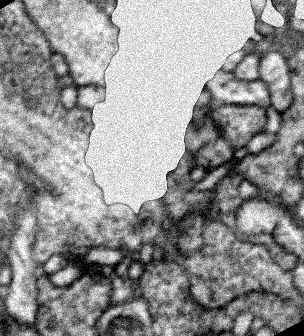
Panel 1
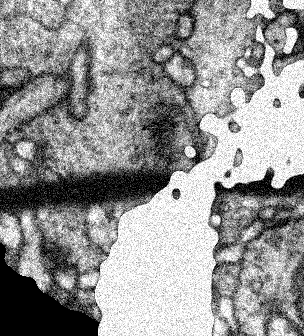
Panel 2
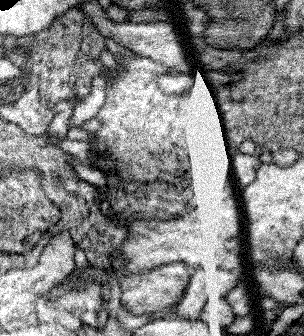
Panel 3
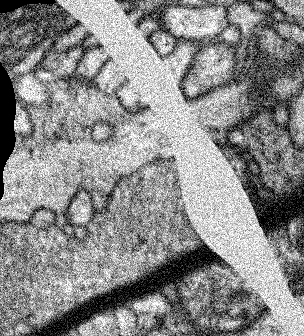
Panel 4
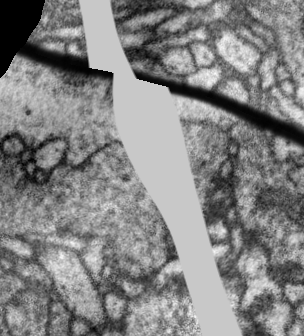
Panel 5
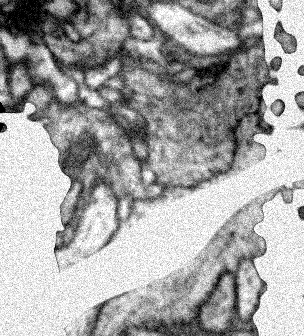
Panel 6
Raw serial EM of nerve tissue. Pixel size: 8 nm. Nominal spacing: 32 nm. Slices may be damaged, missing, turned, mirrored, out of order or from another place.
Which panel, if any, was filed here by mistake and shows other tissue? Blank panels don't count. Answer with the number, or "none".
none

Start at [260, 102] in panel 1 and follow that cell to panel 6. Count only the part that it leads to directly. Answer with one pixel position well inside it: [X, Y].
[248, 282]

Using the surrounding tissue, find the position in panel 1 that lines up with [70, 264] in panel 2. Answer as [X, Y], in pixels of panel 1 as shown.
[219, 335]

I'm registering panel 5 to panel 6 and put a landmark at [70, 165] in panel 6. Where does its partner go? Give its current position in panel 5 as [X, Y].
[292, 195]

